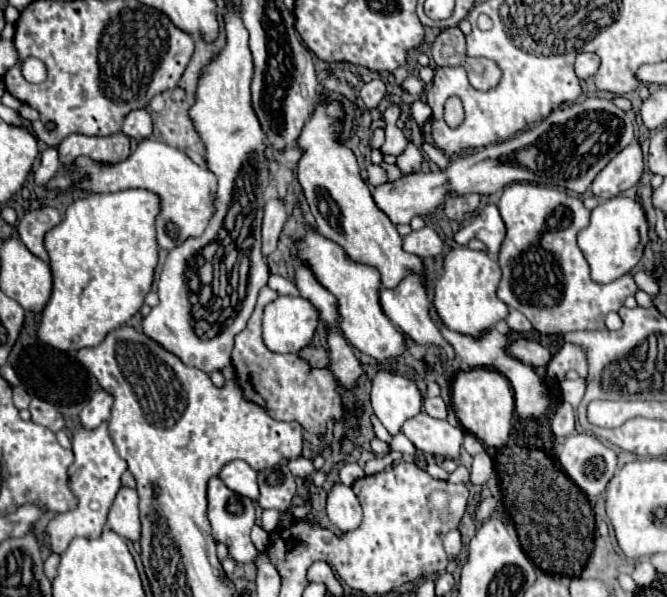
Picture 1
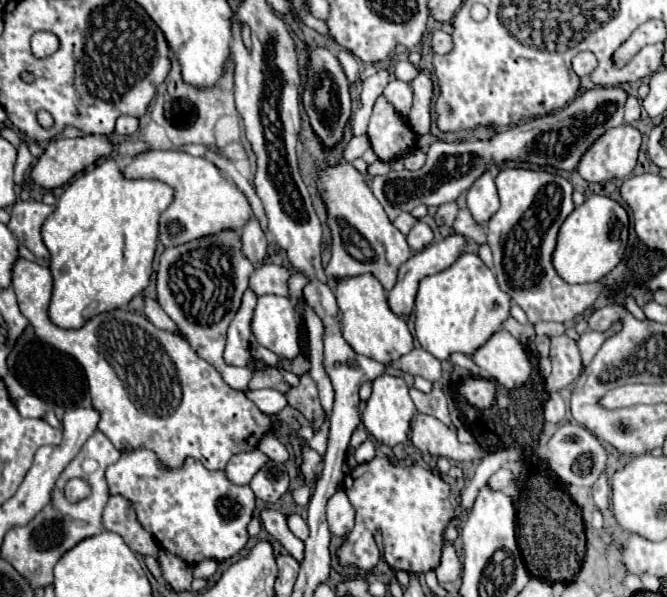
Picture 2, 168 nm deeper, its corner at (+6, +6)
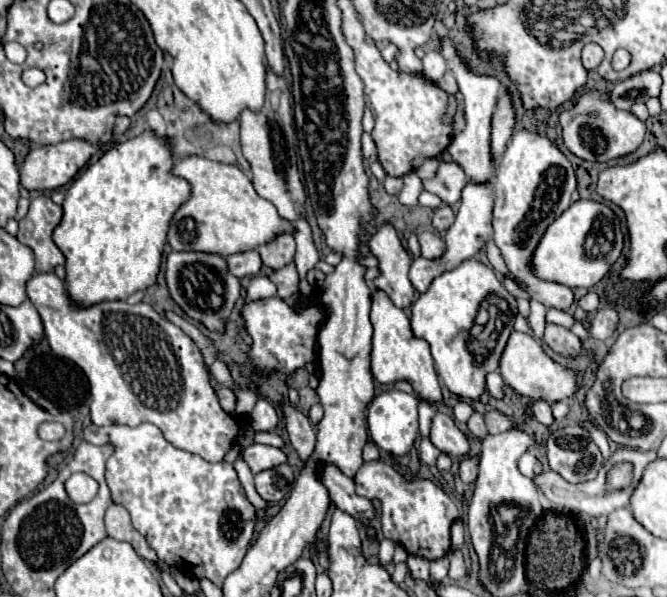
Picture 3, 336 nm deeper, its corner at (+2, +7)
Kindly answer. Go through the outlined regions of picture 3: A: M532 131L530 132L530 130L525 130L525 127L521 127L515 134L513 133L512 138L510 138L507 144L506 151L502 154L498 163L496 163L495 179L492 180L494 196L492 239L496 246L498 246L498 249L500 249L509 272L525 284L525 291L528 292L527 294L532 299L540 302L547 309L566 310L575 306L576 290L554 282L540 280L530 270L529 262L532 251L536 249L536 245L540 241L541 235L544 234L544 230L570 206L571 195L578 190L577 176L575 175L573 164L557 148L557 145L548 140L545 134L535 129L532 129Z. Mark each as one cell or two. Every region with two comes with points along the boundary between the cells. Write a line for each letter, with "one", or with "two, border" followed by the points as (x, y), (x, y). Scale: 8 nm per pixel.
A: one

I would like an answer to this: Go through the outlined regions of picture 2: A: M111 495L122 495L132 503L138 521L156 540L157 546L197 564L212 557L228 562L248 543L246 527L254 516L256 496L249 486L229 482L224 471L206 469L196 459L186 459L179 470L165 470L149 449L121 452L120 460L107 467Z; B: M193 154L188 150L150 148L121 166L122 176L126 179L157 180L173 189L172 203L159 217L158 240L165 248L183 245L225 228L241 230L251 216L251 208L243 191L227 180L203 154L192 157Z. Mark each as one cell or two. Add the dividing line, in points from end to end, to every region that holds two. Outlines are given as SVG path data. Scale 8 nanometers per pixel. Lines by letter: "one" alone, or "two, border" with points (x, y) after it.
A: one
B: one

